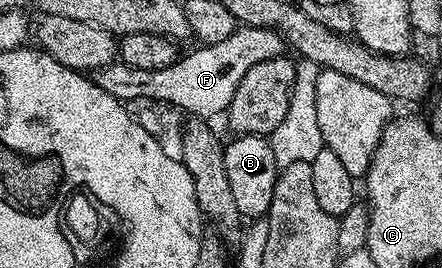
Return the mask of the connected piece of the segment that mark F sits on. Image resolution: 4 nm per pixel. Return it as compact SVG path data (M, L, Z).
M240 25L225 40L217 44L199 44L196 50L184 53L169 68L129 68L118 60L105 68L94 71L93 77L97 88L105 88L109 96L121 103L129 100L157 100L168 107L176 106L179 110L191 114L195 120L212 120L222 115L233 100L233 92L237 92L237 84L241 84L241 76L253 68L253 64L261 64L261 60L273 60L284 53L283 35L269 27L253 27Z

